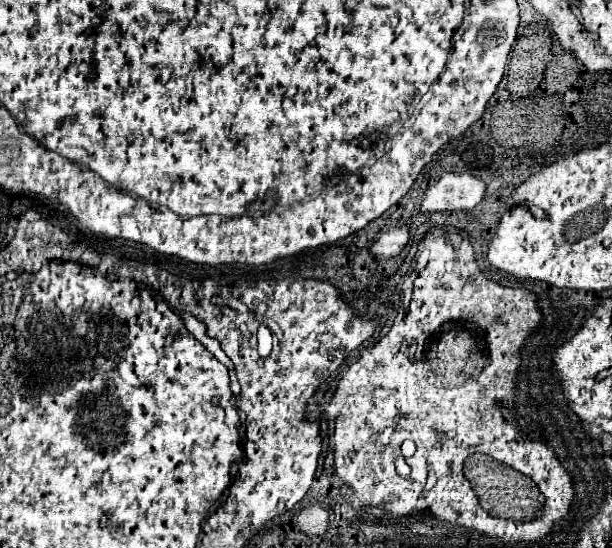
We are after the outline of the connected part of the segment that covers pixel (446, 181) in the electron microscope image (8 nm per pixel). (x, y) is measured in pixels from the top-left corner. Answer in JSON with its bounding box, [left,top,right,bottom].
[420,174,486,210]

